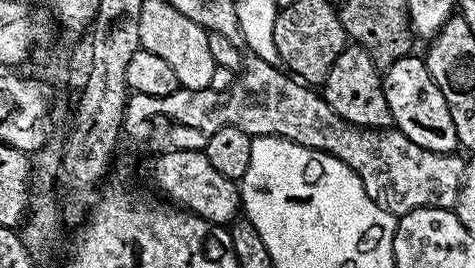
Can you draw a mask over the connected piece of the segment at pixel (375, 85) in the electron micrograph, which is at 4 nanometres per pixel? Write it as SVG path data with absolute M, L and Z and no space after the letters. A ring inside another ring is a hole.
M345 45L322 83L322 93L326 104L350 124L364 126L367 130L383 130L393 125L390 104L386 104L382 72L361 46Z

